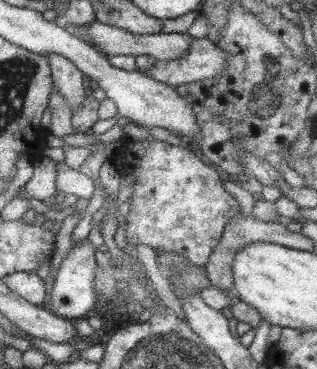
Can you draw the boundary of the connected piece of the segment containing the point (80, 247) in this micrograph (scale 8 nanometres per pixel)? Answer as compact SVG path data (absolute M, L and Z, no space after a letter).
M85 240L75 241L73 248L68 250L66 258L61 261L56 272L53 284L51 285L50 301L47 310L52 314L65 319L84 318L90 313L93 313L95 306L95 293L93 293L93 276L95 276L95 248L90 242Z

